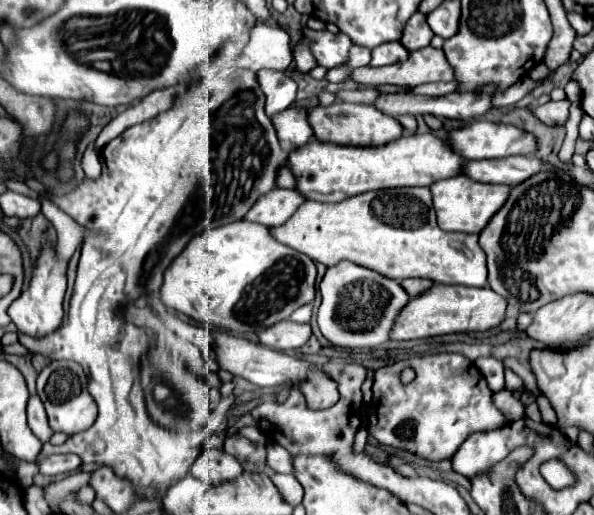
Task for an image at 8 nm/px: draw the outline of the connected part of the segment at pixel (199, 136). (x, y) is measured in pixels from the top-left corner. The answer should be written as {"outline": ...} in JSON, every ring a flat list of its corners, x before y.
{"outline":[[230,68,192,84,166,112,124,130,102,148,100,158,102,174,96,180,84,178,64,196,46,194,78,224,104,232,104,240,96,240,92,236,82,244,68,324,46,338,20,336,20,344,24,344,30,352,48,356,50,360,76,360,82,364,88,376,88,390,98,404,98,418,86,432,70,436,62,446,44,444,42,452,72,452,78,454,84,464,110,466,116,476,136,484,138,498,164,498,164,492,188,474,202,448,188,442,188,438,184,440,166,432,148,418,136,366,150,346,154,332,122,322,118,318,118,306,124,306,132,298,158,292,164,270,194,236,204,230,242,220,262,194,276,188,276,172,278,166,286,162,286,152,280,148,276,130,264,114,264,94,260,92,254,72]]}

